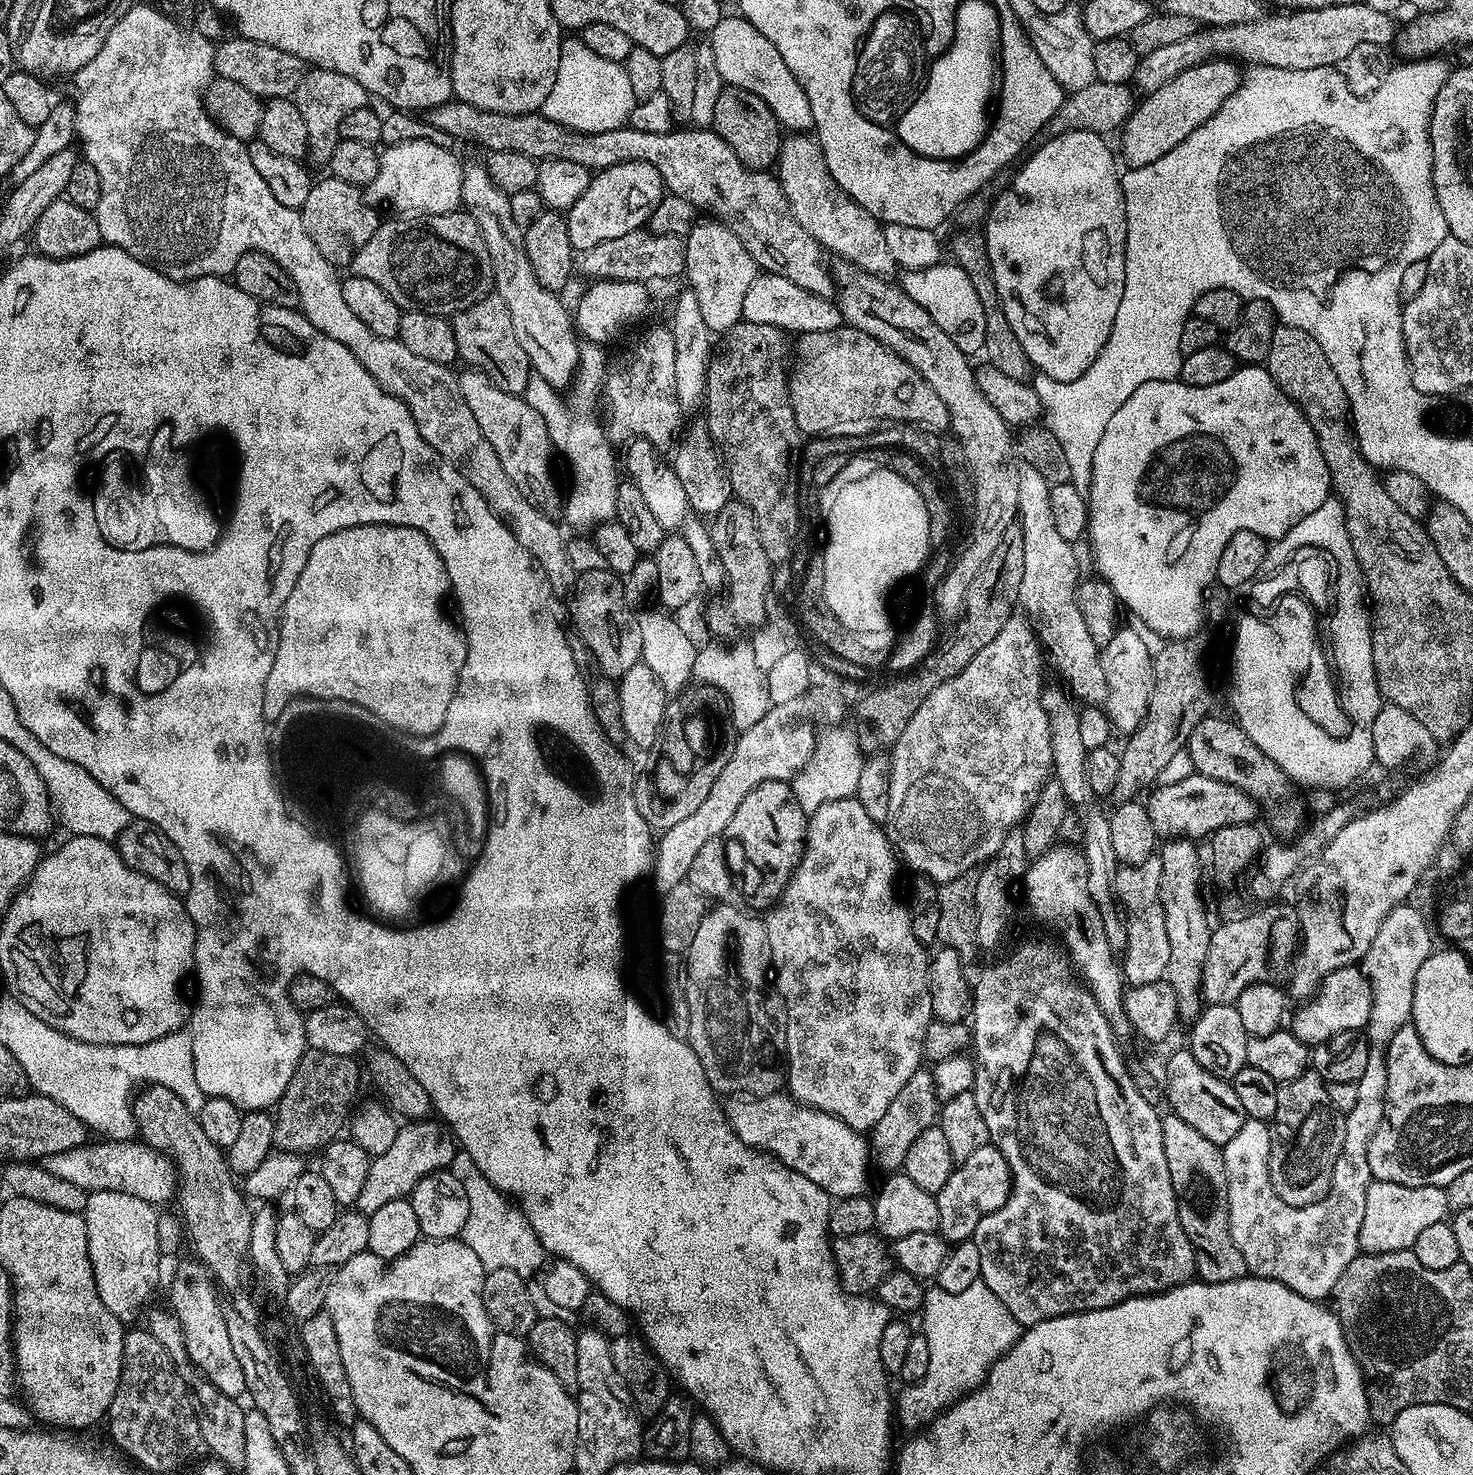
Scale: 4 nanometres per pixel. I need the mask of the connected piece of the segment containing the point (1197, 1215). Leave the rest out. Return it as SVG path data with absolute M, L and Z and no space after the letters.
M1168 1114L1160 1121L1164 1135L1166 1162L1170 1166L1170 1182L1174 1182L1174 1194L1178 1206L1178 1222L1182 1222L1182 1230L1186 1230L1186 1238L1190 1238L1194 1258L1196 1259L1196 1276L1205 1284L1221 1284L1234 1282L1249 1275L1246 1262L1242 1258L1242 1250L1234 1242L1230 1234L1230 1214L1228 1213L1228 1183L1226 1182L1226 1166L1223 1162L1221 1145L1210 1142L1190 1122L1182 1122L1175 1114Z

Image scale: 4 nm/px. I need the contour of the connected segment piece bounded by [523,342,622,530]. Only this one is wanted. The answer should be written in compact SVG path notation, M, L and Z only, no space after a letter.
M589 343L580 354L580 365L574 376L575 383L571 385L572 397L568 404L560 397L561 393L540 375L533 375L528 382L528 388L523 394L525 400L542 414L546 422L546 430L552 439L553 449L568 459L572 467L572 489L567 489L566 499L562 504L562 516L565 516L576 528L595 530L601 524L616 520L615 496L621 483L621 477L616 477L616 456L612 453L612 444L604 437L604 428L588 416L588 403L592 400L592 392L580 384L592 384L603 381L606 376L605 349L601 345Z

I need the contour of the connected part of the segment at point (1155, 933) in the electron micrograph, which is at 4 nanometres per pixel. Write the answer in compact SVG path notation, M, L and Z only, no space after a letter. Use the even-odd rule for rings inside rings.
M1159 855L1141 864L1121 867L1116 874L1116 895L1128 922L1128 947L1122 958L1122 971L1129 985L1165 979L1170 962L1170 938L1166 938L1166 918L1160 901L1162 862Z

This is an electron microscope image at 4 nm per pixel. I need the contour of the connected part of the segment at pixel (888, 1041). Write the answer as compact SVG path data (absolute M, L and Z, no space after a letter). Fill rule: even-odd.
M855 798L828 800L818 806L816 812L808 817L808 839L804 841L804 853L788 880L782 895L776 897L768 913L763 913L764 929L768 935L768 954L770 968L774 973L774 988L782 1001L782 1027L786 1034L786 1088L792 1099L817 1108L826 1114L836 1116L846 1126L864 1134L873 1129L882 1119L887 1106L897 1097L899 1090L911 1076L922 1068L924 1060L924 1039L930 1023L929 1013L920 1005L920 992L928 987L928 966L930 956L925 945L920 944L911 930L911 918L905 901L896 897L896 864L898 853L888 833Z

